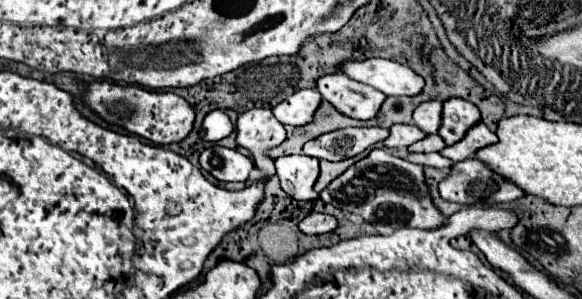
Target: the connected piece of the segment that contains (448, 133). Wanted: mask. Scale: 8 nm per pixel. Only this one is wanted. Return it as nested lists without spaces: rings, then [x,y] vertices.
[[[450,98],[444,102],[444,112],[442,112],[442,126],[440,126],[440,138],[446,142],[446,146],[452,146],[464,138],[464,134],[480,122],[480,110],[472,106],[466,100],[460,98]]]

